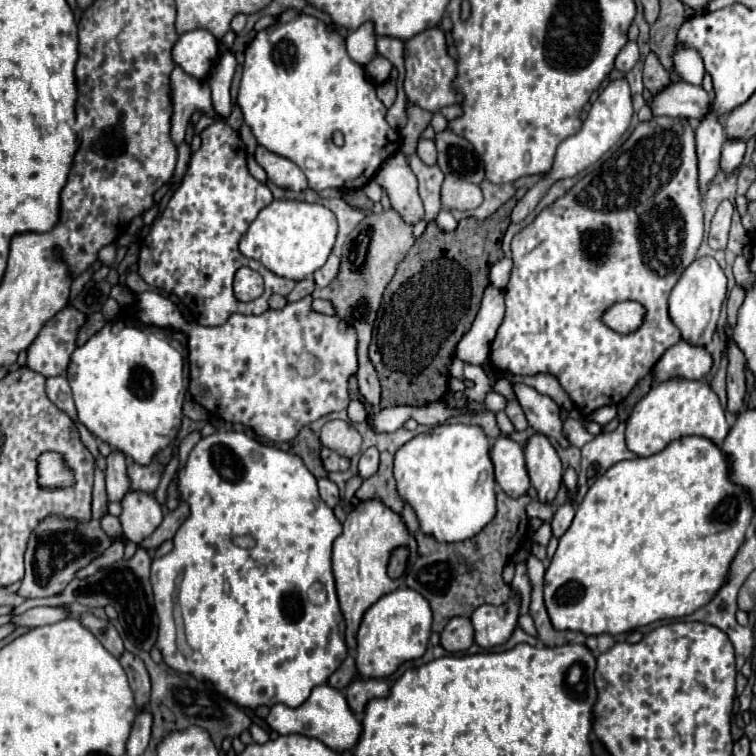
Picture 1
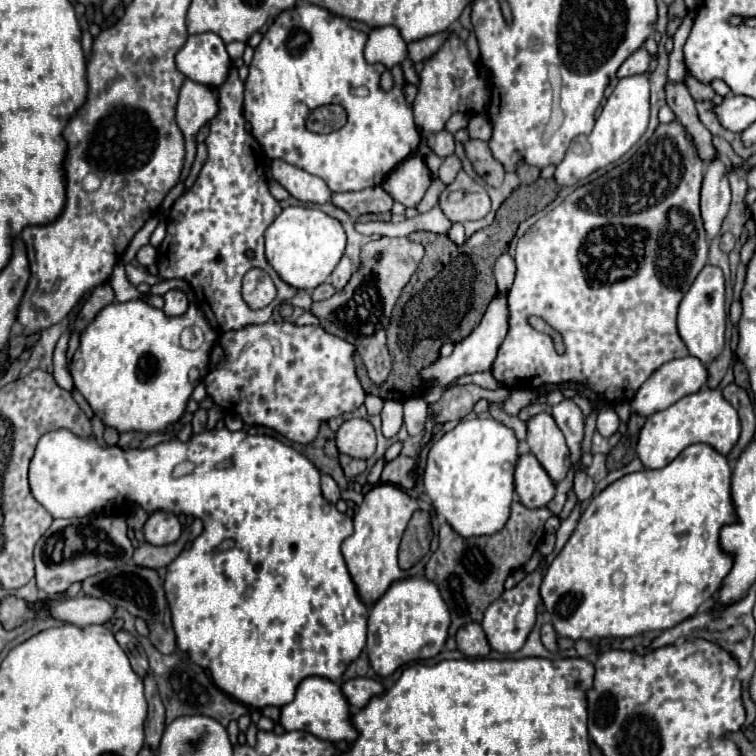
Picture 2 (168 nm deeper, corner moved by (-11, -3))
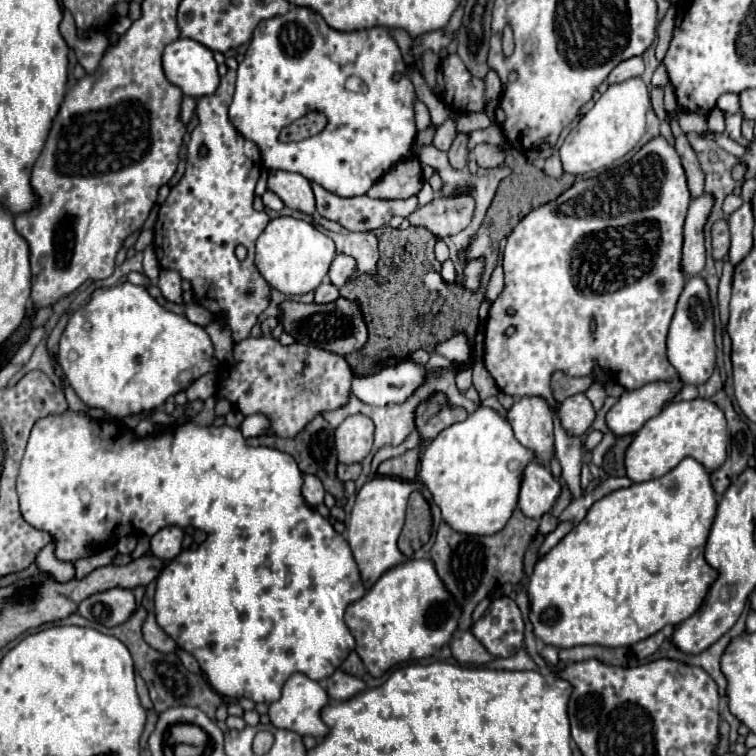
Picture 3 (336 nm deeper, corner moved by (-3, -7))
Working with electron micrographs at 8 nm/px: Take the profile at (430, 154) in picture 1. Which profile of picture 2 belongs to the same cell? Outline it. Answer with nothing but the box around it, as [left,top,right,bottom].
[429,132,455,158]

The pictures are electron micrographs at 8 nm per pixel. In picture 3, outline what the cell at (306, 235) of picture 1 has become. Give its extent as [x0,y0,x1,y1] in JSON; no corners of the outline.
[255,216,335,296]

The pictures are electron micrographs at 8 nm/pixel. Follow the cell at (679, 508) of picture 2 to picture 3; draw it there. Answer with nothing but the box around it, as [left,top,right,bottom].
[527,458,717,648]

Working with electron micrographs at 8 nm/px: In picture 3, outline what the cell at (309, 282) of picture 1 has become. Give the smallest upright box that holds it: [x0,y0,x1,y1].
[315,278,339,304]

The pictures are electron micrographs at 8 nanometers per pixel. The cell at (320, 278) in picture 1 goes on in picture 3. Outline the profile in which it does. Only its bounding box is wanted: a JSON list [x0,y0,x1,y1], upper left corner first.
[329,254,357,288]

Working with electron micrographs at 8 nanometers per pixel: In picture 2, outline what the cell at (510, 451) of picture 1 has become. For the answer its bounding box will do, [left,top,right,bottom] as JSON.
[515,454,555,508]

